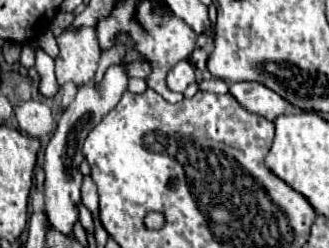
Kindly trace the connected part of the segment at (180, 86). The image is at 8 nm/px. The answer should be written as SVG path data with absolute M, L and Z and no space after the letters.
M186 60L178 62L176 66L172 66L168 70L168 74L166 74L166 84L174 92L184 92L190 82L194 82L194 68Z

